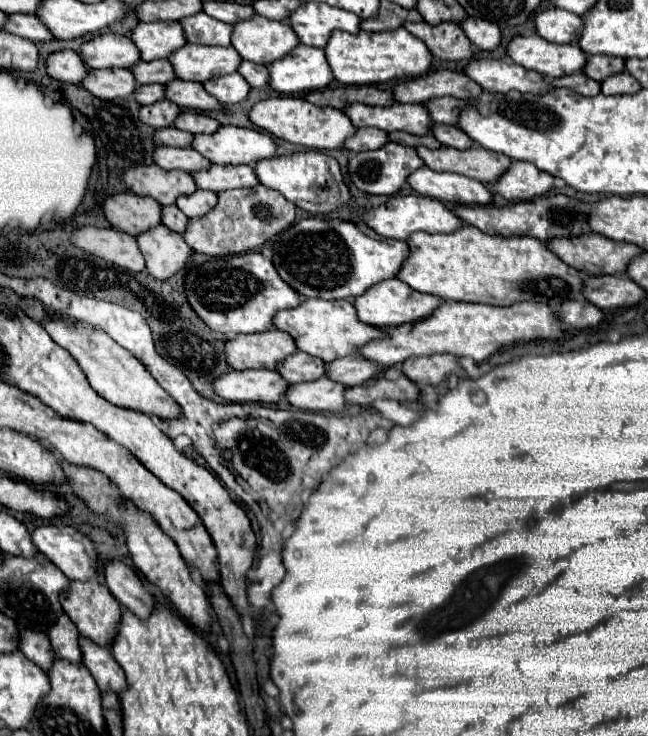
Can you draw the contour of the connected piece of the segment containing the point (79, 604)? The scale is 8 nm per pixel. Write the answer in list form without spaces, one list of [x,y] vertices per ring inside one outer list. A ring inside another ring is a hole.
[[[73,581],[69,591],[65,591],[61,595],[61,605],[63,611],[69,615],[69,619],[75,623],[75,627],[79,629],[79,633],[87,639],[91,639],[93,643],[101,645],[101,647],[111,647],[111,639],[115,637],[115,631],[121,623],[121,605],[117,603],[117,599],[113,599],[111,591],[103,585],[103,583],[79,583]]]

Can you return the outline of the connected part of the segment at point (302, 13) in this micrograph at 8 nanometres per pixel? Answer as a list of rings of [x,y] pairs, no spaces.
[[[303,3],[297,11],[291,13],[287,23],[293,27],[303,45],[321,49],[337,29],[349,33],[361,31],[361,19],[357,15],[337,7],[327,7],[325,3]]]

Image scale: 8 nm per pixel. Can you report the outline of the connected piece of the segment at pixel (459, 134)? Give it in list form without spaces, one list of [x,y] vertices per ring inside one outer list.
[[[435,123],[433,135],[447,147],[455,147],[455,149],[473,147],[473,141],[469,141],[469,135],[465,135],[465,131],[461,131],[459,127],[453,127],[453,125],[437,125]]]

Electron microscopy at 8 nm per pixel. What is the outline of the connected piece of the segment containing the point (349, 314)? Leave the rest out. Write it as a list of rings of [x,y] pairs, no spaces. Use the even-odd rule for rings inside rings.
[[[307,299],[295,309],[279,311],[275,315],[275,325],[281,331],[287,331],[293,335],[299,351],[305,351],[313,357],[323,359],[325,363],[331,363],[331,359],[341,359],[345,355],[357,353],[365,343],[371,339],[381,339],[387,333],[379,327],[359,323],[357,319],[357,309],[351,301],[325,301],[325,299]]]

